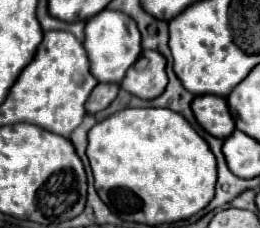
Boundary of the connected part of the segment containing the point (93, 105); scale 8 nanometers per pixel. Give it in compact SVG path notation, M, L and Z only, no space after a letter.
M99 83L99 85L91 91L91 95L89 95L87 103L85 103L87 113L97 113L97 111L109 107L109 103L117 97L117 91L119 91L119 85Z

